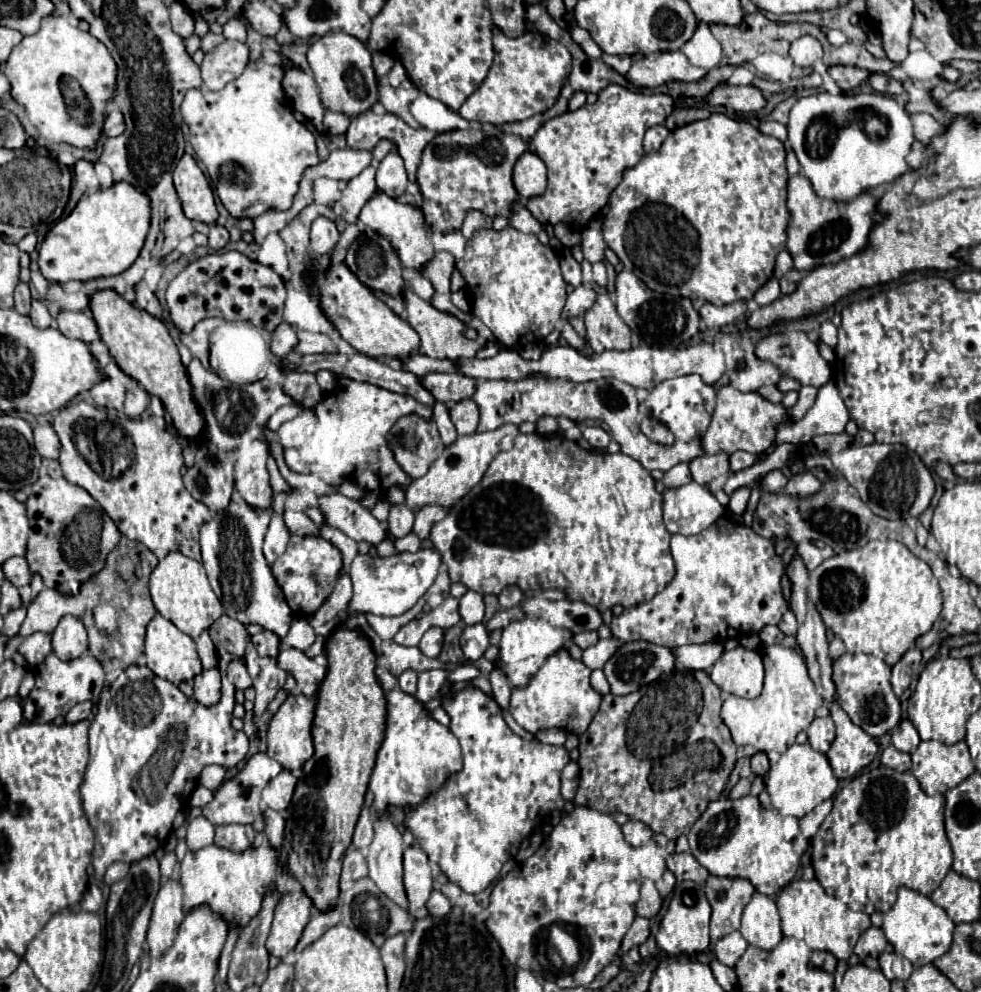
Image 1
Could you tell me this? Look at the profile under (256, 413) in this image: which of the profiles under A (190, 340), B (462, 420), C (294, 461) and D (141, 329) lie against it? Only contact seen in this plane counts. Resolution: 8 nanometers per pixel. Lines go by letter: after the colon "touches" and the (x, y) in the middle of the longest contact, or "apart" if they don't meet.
A: touches (201, 363)
B: apart
C: apart
D: touches (198, 409)

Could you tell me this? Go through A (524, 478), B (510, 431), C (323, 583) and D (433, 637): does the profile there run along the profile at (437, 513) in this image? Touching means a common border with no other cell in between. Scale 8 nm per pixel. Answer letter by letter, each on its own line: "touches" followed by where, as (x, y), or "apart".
A: touches (435, 523)
B: touches (432, 504)
C: apart
D: apart

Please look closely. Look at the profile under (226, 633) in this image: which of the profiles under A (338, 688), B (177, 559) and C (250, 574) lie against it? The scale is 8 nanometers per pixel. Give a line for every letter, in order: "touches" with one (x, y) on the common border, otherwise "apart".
A: apart
B: touches (214, 621)
C: touches (235, 619)

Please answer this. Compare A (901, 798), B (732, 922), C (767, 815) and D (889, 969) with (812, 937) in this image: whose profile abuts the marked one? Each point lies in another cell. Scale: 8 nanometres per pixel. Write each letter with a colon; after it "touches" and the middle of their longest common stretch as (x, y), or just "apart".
A: touches (840, 898)
B: apart
C: touches (785, 885)
D: apart

